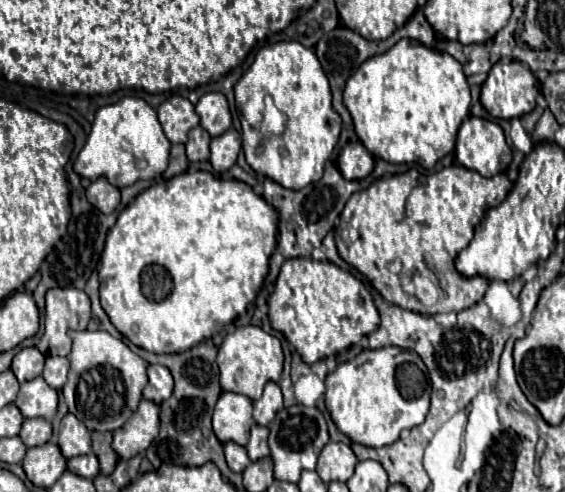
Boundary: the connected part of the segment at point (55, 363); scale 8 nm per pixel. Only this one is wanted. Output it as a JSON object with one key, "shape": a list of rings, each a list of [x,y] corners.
{"shape":[[[49,356],[45,360],[45,370],[43,370],[43,378],[49,386],[53,386],[55,390],[61,390],[63,384],[67,382],[67,372],[69,372],[69,360],[61,358],[61,356]]]}

